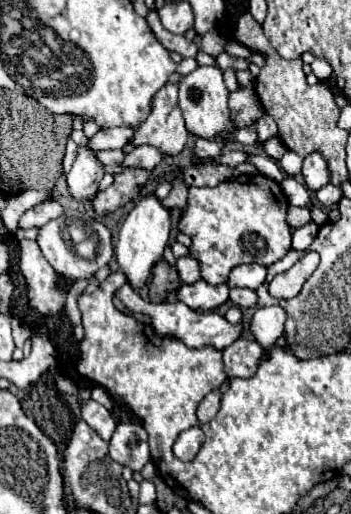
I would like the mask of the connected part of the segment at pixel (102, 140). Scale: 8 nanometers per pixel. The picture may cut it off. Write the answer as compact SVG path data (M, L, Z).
M117 126L117 128L103 128L93 138L89 138L87 146L93 150L113 150L123 148L127 142L131 142L135 134L135 126Z

